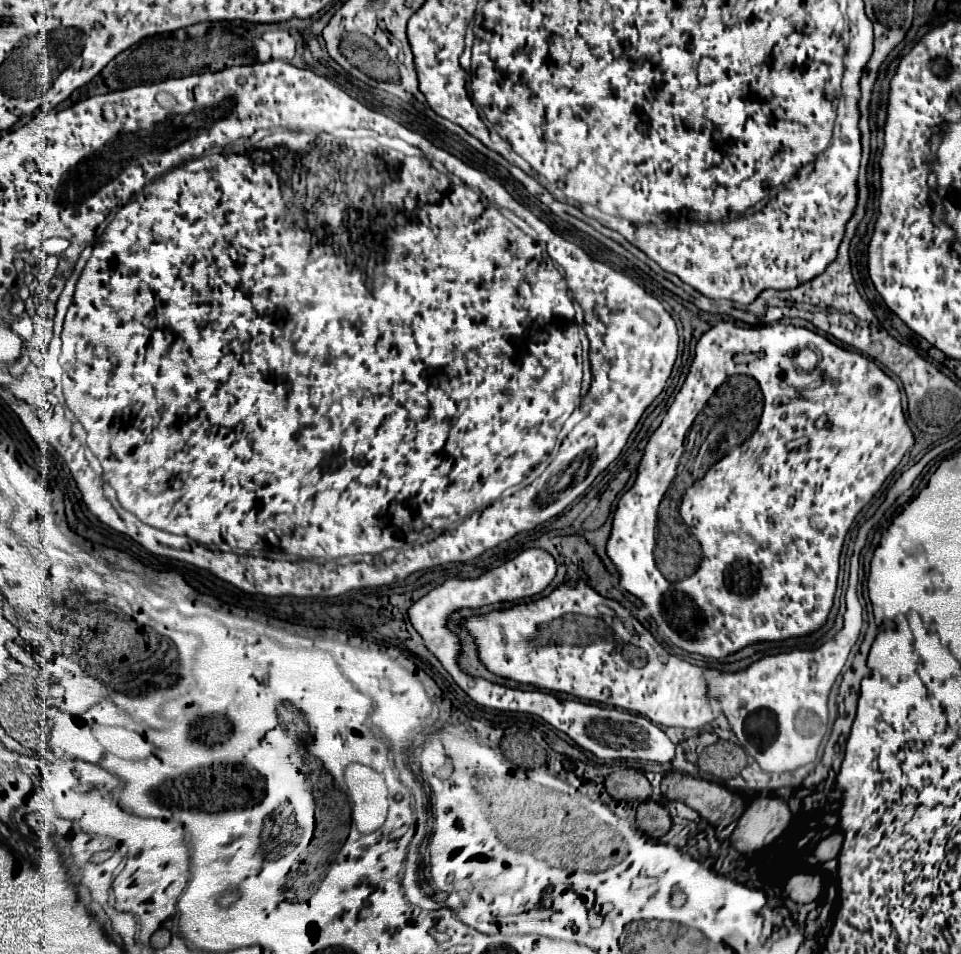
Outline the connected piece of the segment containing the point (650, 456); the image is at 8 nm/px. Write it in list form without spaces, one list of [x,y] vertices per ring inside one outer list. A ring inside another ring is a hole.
[[[719,322],[699,338],[685,384],[669,406],[661,426],[649,436],[643,458],[637,466],[637,478],[633,486],[617,502],[613,528],[607,540],[607,556],[621,576],[619,584],[637,600],[641,600],[647,614],[655,620],[659,636],[669,644],[685,650],[687,654],[701,654],[721,660],[751,644],[805,638],[823,628],[829,618],[837,588],[841,548],[855,516],[873,498],[885,478],[897,468],[901,458],[911,448],[913,434],[901,410],[899,388],[873,360],[865,358],[863,354],[845,350],[807,328],[780,322],[741,328],[731,322]],[[689,598],[697,602],[697,610],[689,610]]]

